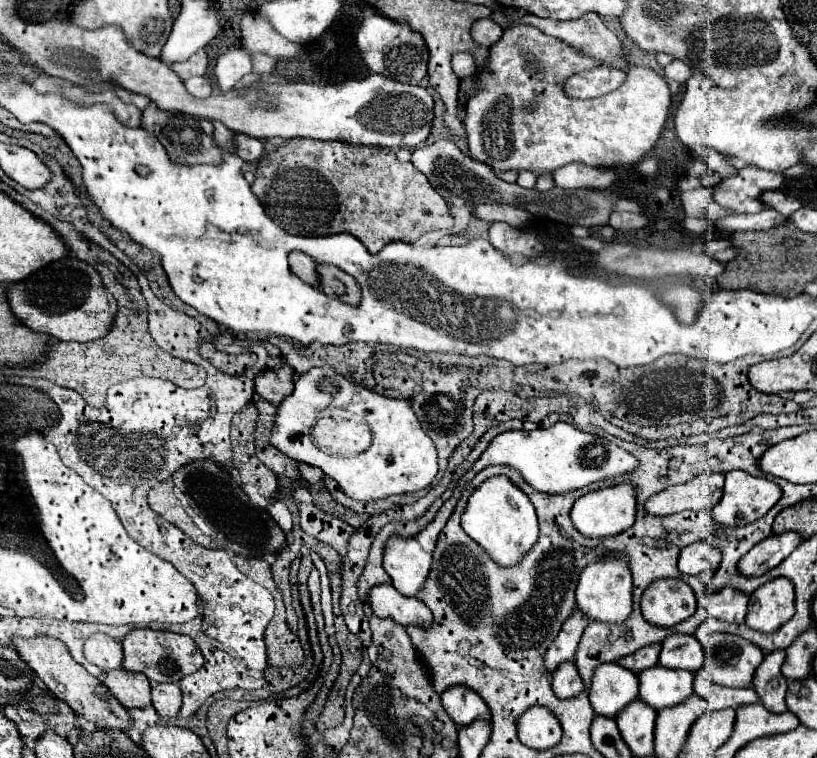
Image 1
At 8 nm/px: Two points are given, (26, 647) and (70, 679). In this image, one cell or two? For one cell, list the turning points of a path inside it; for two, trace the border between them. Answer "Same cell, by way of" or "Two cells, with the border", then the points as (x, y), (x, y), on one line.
Same cell, by way of (49, 666)

